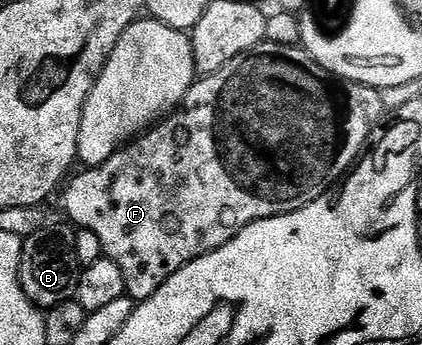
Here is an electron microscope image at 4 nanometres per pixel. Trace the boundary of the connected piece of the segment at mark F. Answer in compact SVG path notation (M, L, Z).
M266 42L255 51L248 51L227 61L223 69L210 75L200 76L172 115L165 116L160 123L150 127L140 137L126 143L120 151L116 151L107 161L103 161L103 165L82 170L82 175L74 174L64 184L65 211L70 219L68 222L74 228L90 231L95 233L95 237L99 237L104 258L119 265L123 273L125 294L130 299L134 301L149 299L157 292L159 285L163 285L163 281L167 281L179 269L186 267L191 260L227 245L247 225L271 217L290 215L292 211L303 209L320 195L326 194L332 188L329 186L333 182L336 184L358 162L359 156L370 142L369 134L372 133L373 126L386 114L381 91L376 87L368 87L350 79L343 79L339 75L332 75L330 71L316 63L312 54L306 48L304 51L303 48L304 46L301 45L288 47Z

